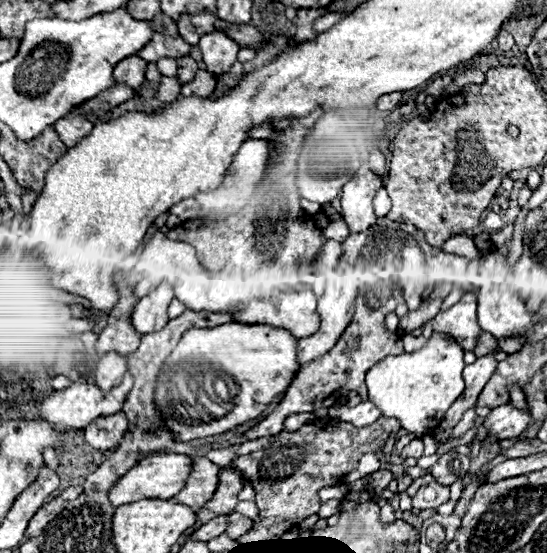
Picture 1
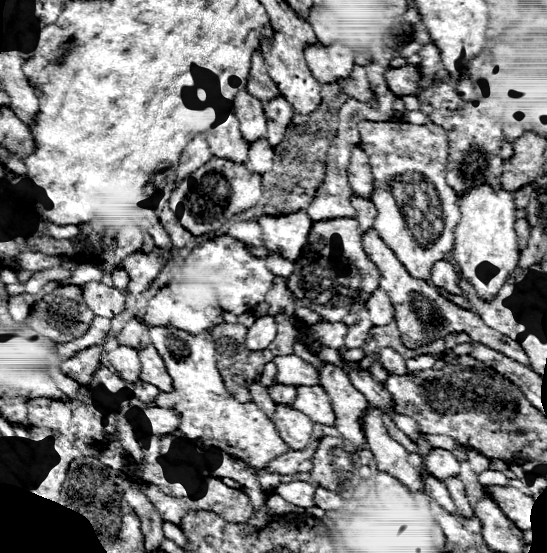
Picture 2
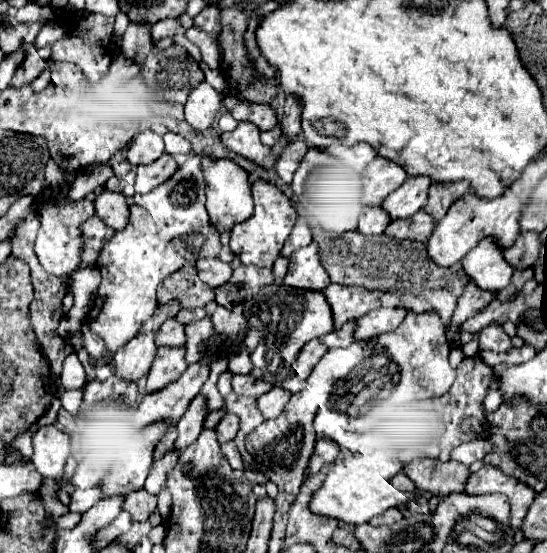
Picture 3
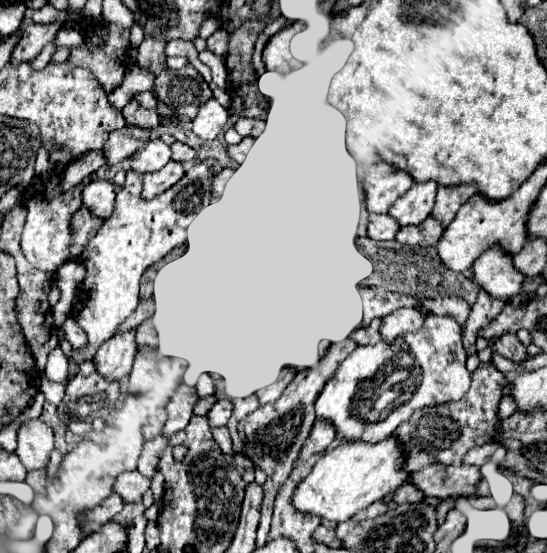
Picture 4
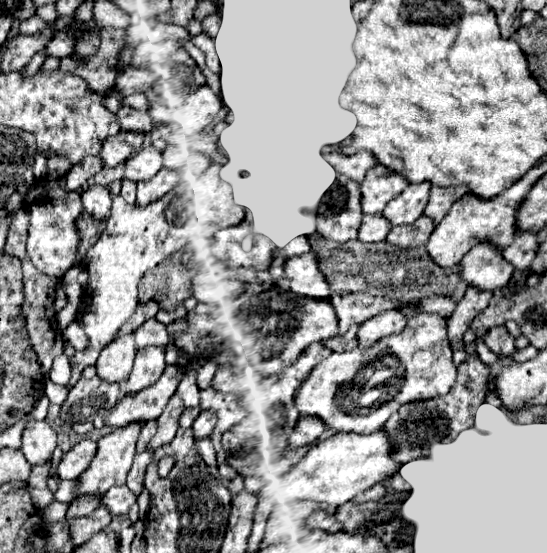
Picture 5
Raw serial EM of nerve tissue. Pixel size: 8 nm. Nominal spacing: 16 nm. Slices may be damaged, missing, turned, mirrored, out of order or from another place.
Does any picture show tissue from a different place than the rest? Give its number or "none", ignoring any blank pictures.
1

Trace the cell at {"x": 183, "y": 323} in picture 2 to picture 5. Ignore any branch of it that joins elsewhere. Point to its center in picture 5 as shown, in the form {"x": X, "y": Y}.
{"x": 214, "y": 199}

